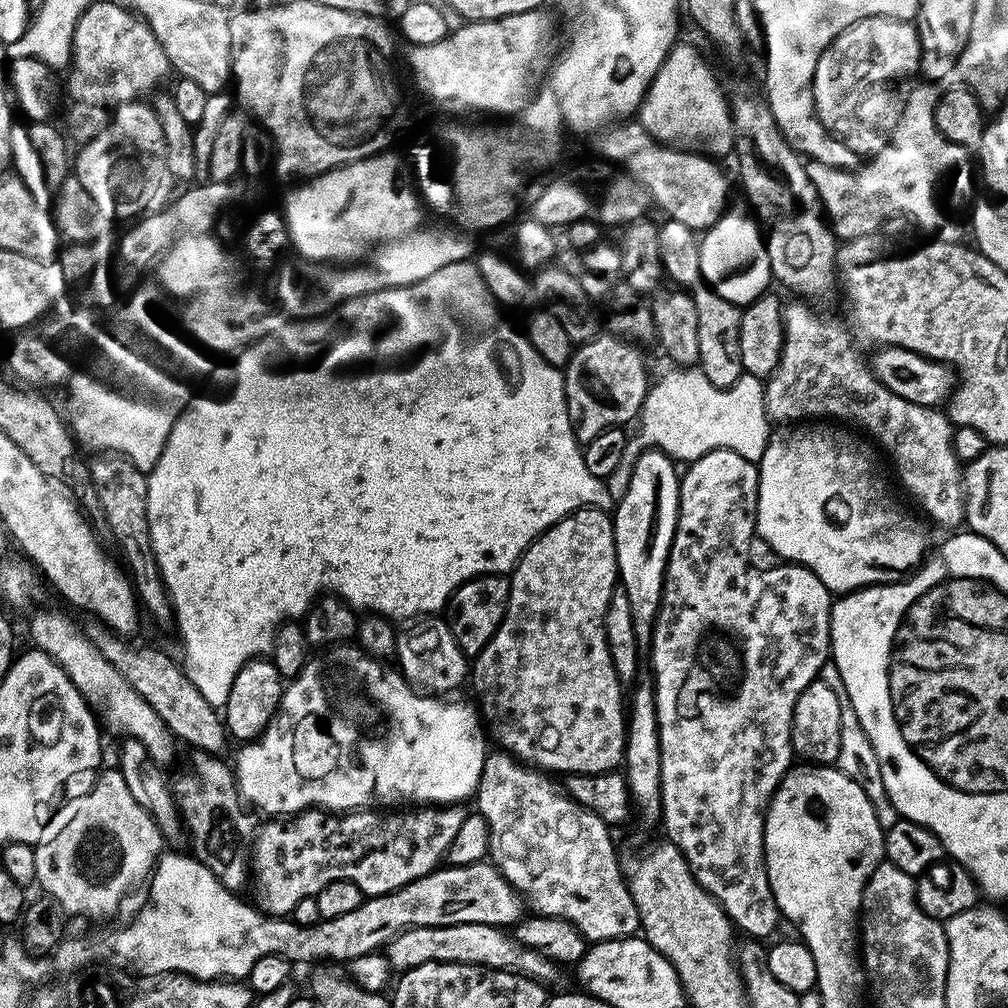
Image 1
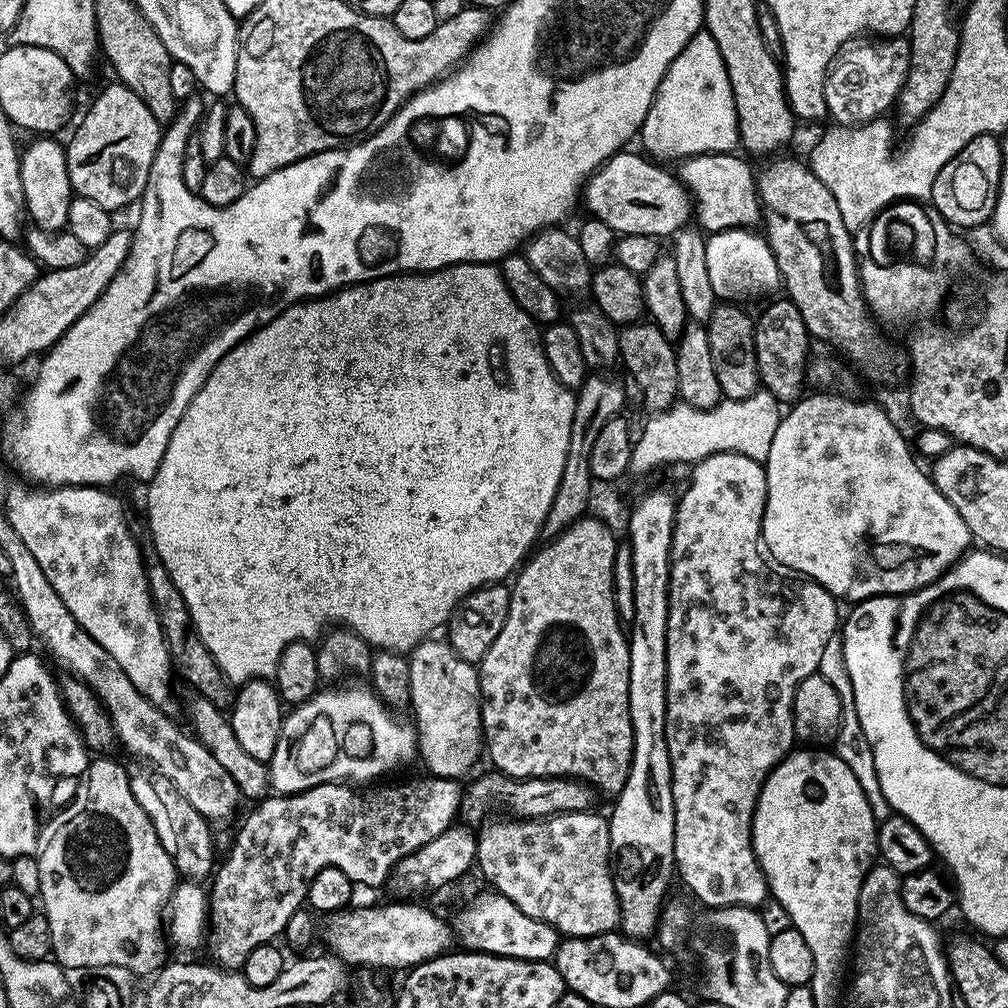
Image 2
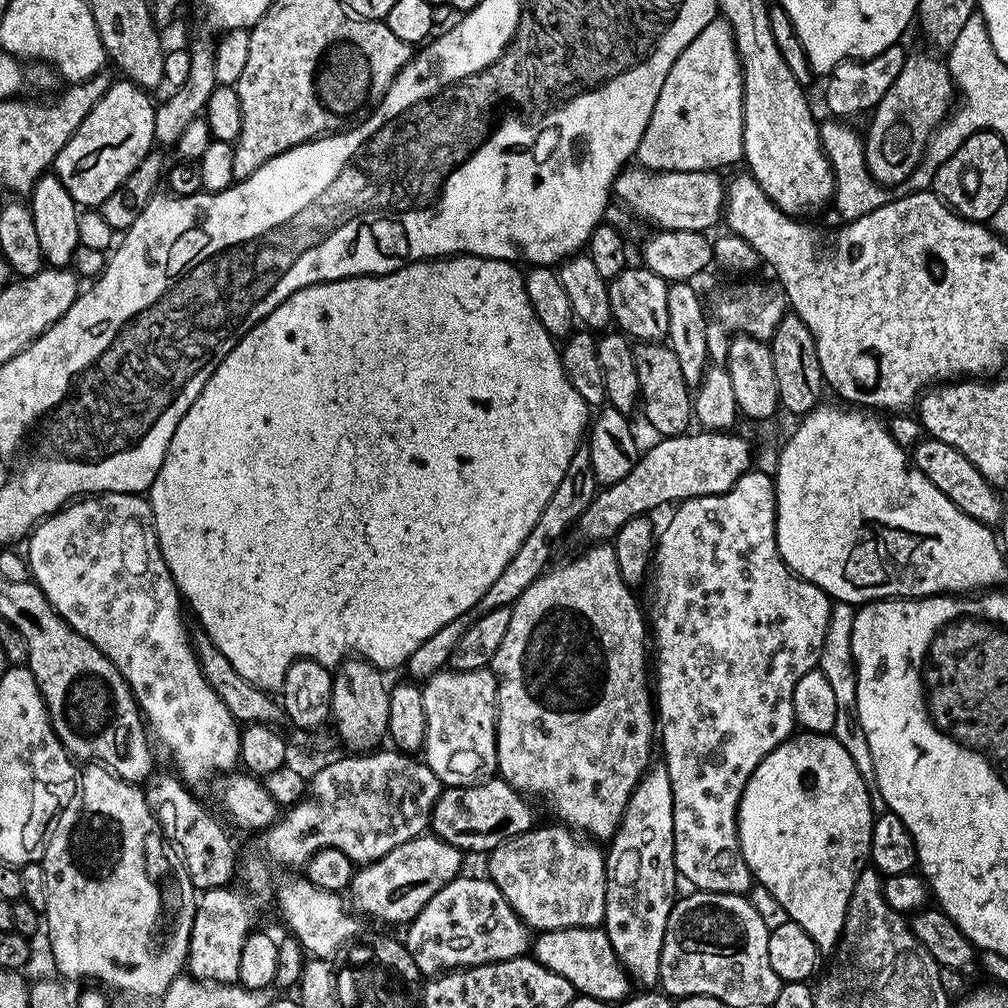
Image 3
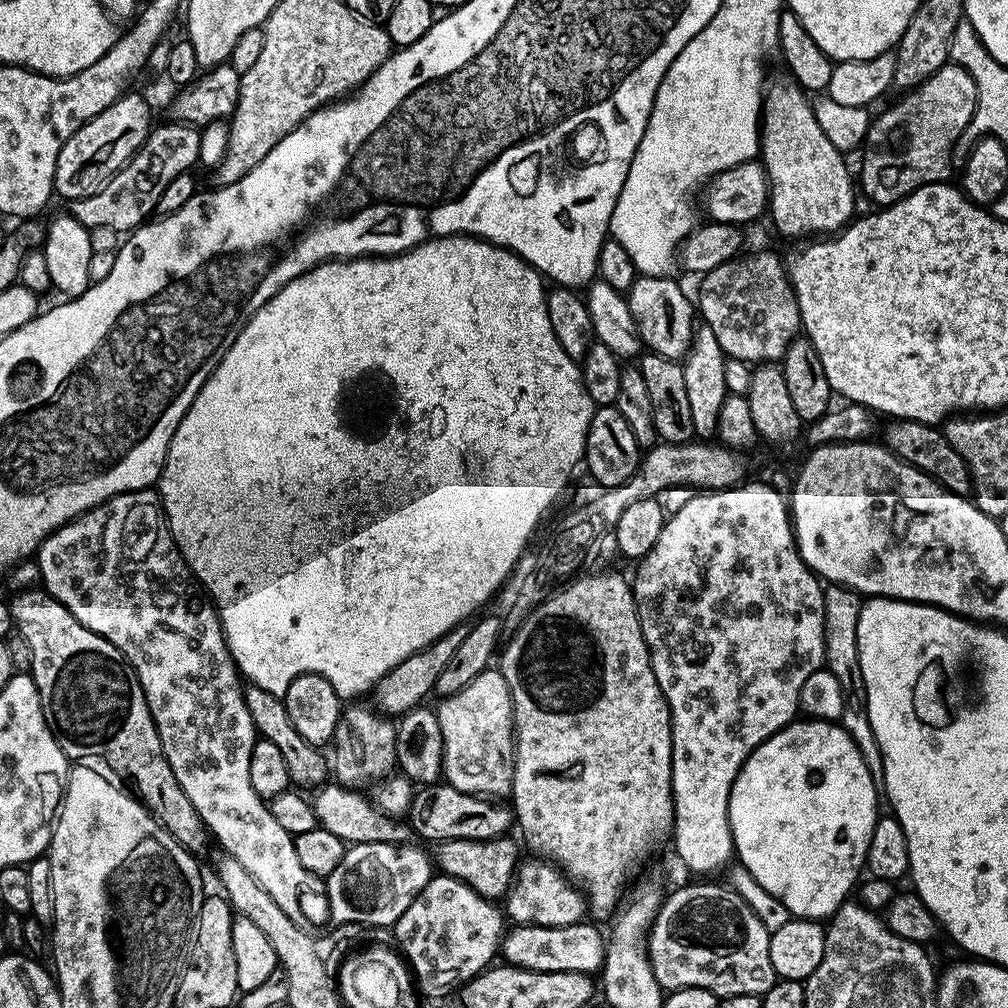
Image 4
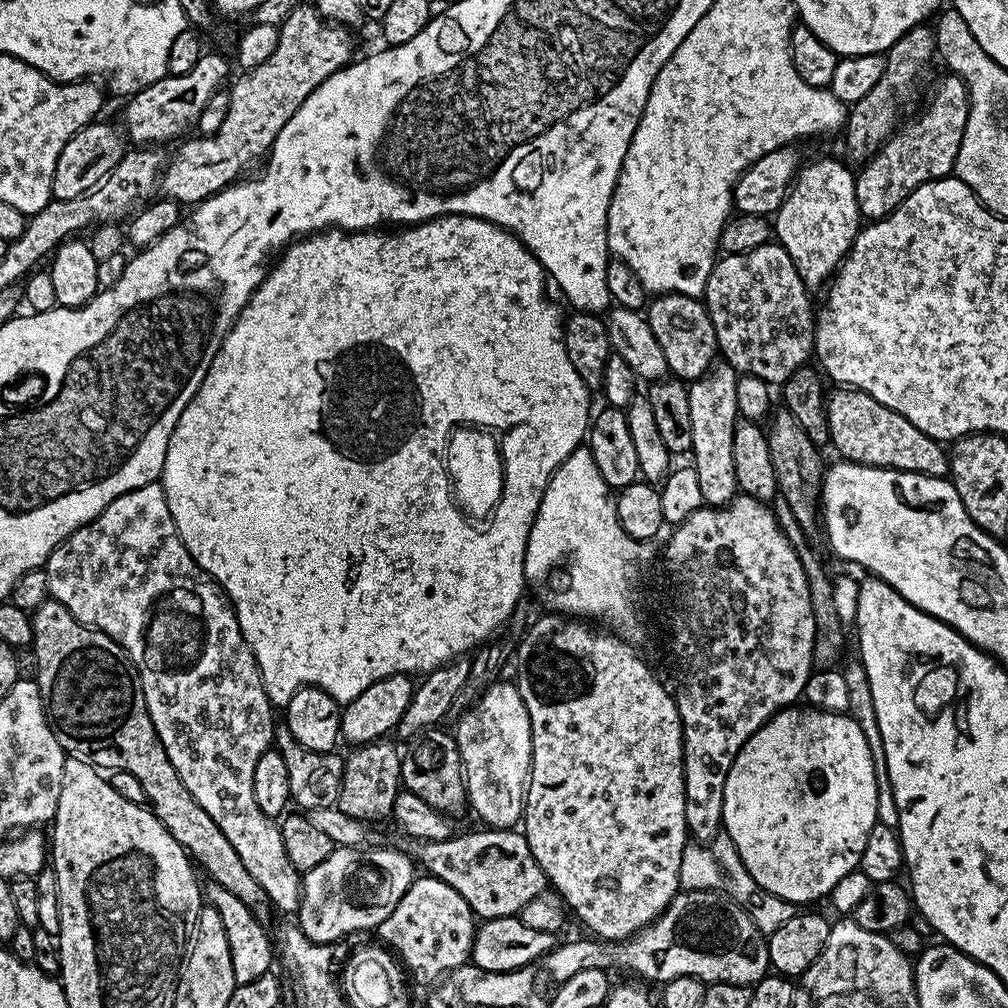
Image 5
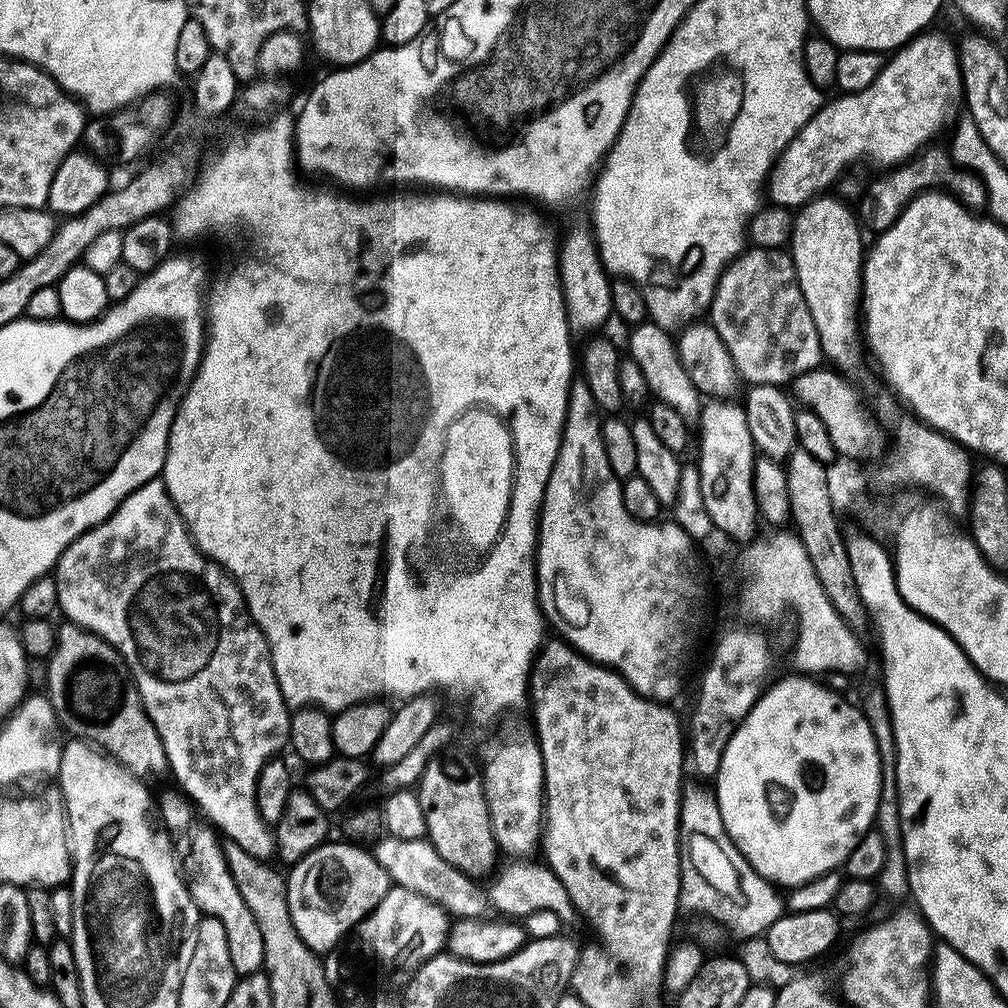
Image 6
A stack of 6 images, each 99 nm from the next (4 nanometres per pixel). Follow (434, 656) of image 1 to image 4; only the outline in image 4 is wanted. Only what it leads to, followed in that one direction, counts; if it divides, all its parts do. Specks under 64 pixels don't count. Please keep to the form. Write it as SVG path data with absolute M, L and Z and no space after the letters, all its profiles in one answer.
M489 666L470 686L458 690L458 694L443 697L439 701L440 708L435 709L438 726L442 730L442 750L444 751L443 779L450 786L472 796L485 798L508 798L512 794L514 766L512 757L516 754L516 741L512 730L512 695L499 667Z

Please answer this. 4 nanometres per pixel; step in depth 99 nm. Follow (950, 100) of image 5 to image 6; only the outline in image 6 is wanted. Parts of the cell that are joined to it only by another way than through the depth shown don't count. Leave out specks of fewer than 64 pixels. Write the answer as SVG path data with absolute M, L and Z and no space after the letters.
M929 146L911 160L881 171L877 180L876 177L869 179L868 189L858 201L858 219L867 231L869 228L872 234L879 234L894 226L894 222L898 222L898 218L906 210L906 206L910 206L912 199L929 190L947 190L961 204L973 210L983 209L987 205L988 195L979 176L975 172L961 170L953 164L947 147L936 147Z

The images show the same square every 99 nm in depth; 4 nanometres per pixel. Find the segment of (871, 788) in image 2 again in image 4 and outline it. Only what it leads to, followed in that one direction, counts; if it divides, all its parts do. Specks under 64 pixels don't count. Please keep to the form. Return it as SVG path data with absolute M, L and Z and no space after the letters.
M827 585L823 596L823 628L824 628L824 663L829 672L838 678L838 686L844 691L844 709L839 723L854 738L862 758L866 762L866 770L870 770L870 778L874 778L877 786L884 782L884 759L882 750L874 738L874 730L870 730L868 703L864 697L864 679L860 673L857 646L857 624L863 599L851 588L840 585Z

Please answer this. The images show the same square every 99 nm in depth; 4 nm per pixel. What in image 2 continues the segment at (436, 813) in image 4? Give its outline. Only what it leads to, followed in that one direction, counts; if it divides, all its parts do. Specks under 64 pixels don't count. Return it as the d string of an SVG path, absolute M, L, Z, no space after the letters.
M488 770L485 776L480 776L472 785L463 789L460 798L459 819L468 826L480 826L485 823L487 814L491 808L505 808L505 813L522 820L545 820L547 816L561 816L567 812L590 812L597 806L598 793L591 784L575 776L530 776L527 778L513 778L505 776L495 770Z

